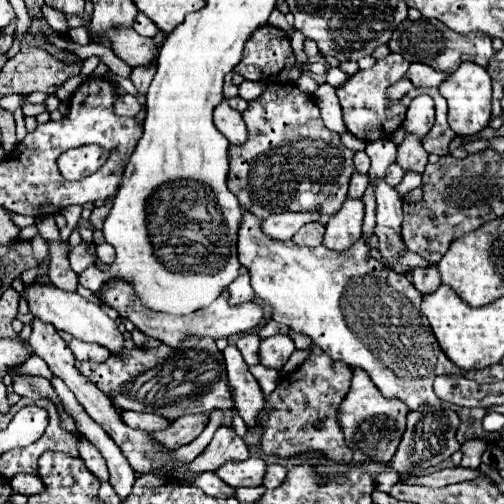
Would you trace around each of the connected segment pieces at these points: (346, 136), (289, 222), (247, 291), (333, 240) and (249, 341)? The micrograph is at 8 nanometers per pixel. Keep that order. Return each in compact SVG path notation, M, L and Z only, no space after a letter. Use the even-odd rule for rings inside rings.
M346 131L340 134L341 143L352 151L364 151L366 143L363 140L358 139L356 136Z
M282 212L272 214L262 222L262 232L274 240L290 240L304 224L318 220L320 214L306 214L306 212Z
M240 266L240 274L228 286L228 292L230 292L232 304L242 304L242 302L248 302L248 300L252 300L256 296L252 286L250 286L250 274L248 274L246 266Z
M346 198L340 210L328 220L324 246L344 252L362 236L362 218L364 218L364 202L362 198Z
M244 334L240 336L240 340L236 342L238 350L242 352L242 358L246 360L248 366L256 366L260 364L260 356L258 356L258 348L260 348L260 336L258 334Z

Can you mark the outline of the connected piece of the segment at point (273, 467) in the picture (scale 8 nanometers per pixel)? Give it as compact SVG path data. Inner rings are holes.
M266 464L266 476L264 476L264 486L266 488L276 488L286 476L286 466L284 464Z

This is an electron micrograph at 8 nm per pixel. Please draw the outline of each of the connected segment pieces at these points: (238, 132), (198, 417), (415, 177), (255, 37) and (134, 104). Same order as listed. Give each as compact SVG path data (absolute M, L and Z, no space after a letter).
M226 98L220 102L220 106L216 106L214 124L232 144L242 144L246 140L246 124L242 120L242 114L230 108Z
M186 414L174 420L166 430L152 432L152 438L162 442L170 450L176 450L184 444L190 444L204 430L206 424L208 424L206 414Z
M406 172L404 180L396 186L396 190L400 192L400 198L404 198L410 190L422 186L422 174L416 174L416 172Z
M270 24L258 28L244 46L242 60L234 72L246 80L268 80L282 72L286 56L292 52L288 36Z
M124 94L124 96L118 96L116 104L114 104L114 112L118 116L136 116L138 112L142 112L144 106L130 94Z

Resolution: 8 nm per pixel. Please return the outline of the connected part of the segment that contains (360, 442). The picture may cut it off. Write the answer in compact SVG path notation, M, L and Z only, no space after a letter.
M354 368L350 392L346 394L346 398L338 410L338 420L340 420L342 432L346 436L348 446L354 452L354 462L368 462L368 460L390 462L392 456L396 454L402 434L406 430L406 414L408 414L408 408L404 406L404 402L400 402L396 398L392 398L392 400L384 398L380 394L380 390L376 390L376 386L368 378L368 374L360 368Z

